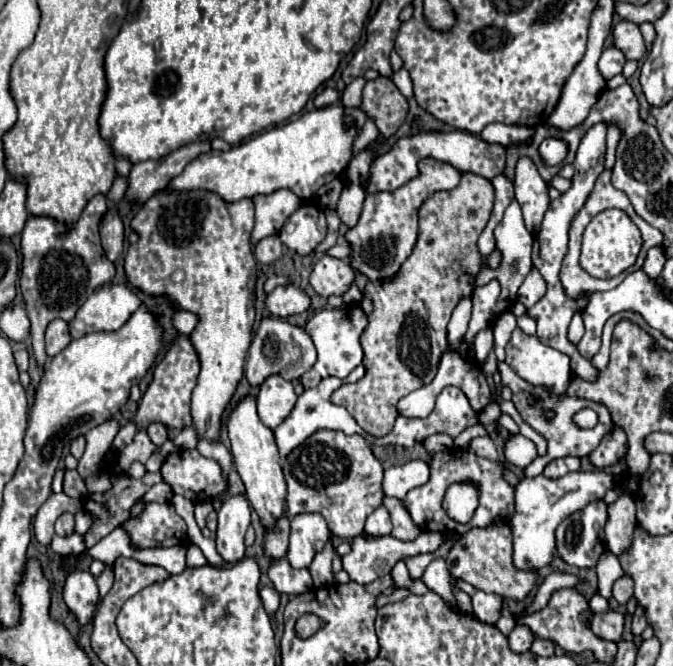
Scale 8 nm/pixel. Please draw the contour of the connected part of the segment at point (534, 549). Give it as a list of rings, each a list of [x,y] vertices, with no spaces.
[[[569,472],[563,478],[551,480],[547,476],[527,478],[515,488],[515,516],[513,530],[513,564],[519,570],[533,570],[547,566],[555,552],[555,528],[573,512],[583,510],[587,504],[601,500],[613,486],[613,478],[605,472]]]

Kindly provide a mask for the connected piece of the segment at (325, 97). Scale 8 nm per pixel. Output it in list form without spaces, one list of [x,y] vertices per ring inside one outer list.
[[[325,88],[323,92],[319,92],[319,94],[315,96],[315,106],[317,106],[317,108],[325,108],[325,106],[331,106],[331,104],[335,104],[335,102],[337,102],[337,98],[339,98],[337,90]]]

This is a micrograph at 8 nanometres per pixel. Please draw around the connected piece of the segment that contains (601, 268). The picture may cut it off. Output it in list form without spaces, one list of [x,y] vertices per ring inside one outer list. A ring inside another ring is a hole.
[[[603,210],[585,228],[581,246],[581,266],[595,278],[615,278],[635,264],[641,246],[641,232],[623,210]]]

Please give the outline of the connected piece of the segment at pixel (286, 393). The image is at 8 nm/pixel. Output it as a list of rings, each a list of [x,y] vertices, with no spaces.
[[[269,376],[259,386],[259,394],[257,394],[259,418],[269,428],[275,428],[289,416],[289,412],[295,406],[295,400],[297,394],[289,380],[285,380],[283,376]]]

